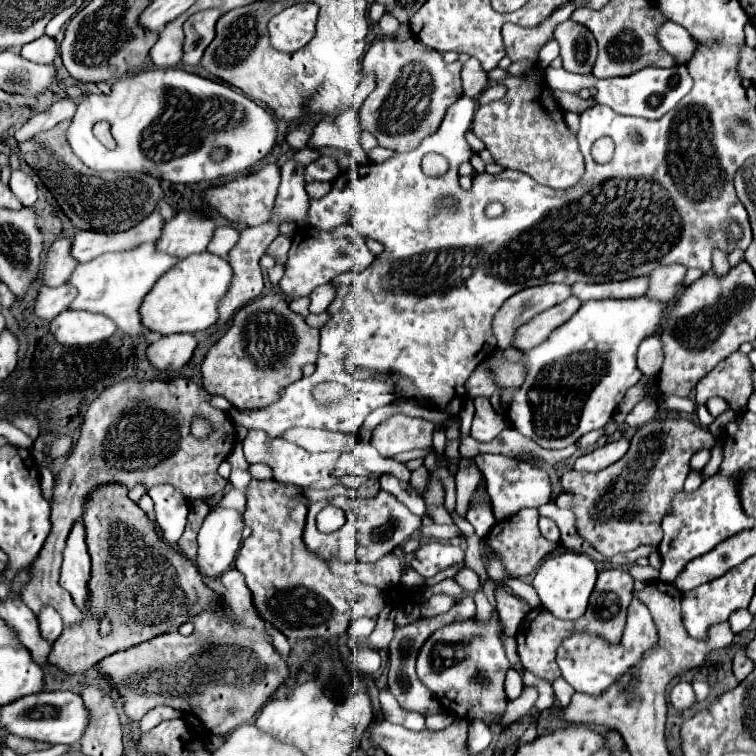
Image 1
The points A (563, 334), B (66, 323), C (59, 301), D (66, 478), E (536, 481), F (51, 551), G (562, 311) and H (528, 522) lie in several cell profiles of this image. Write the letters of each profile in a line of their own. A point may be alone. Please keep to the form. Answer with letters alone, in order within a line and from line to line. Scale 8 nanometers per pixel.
A
B
C
D F
E
G
H

